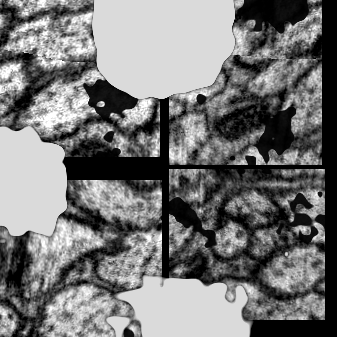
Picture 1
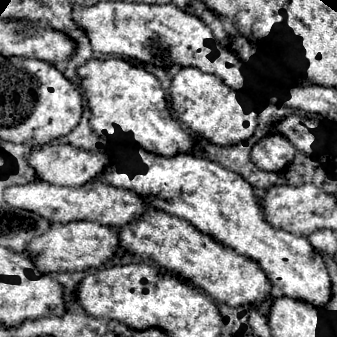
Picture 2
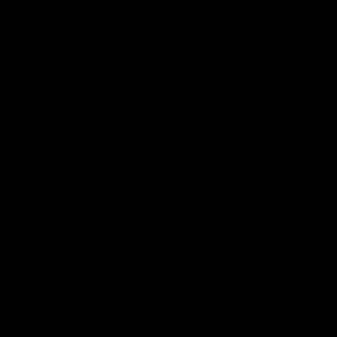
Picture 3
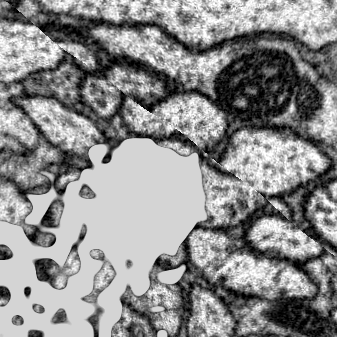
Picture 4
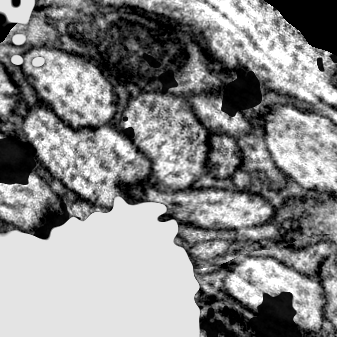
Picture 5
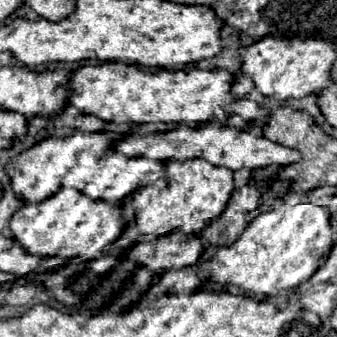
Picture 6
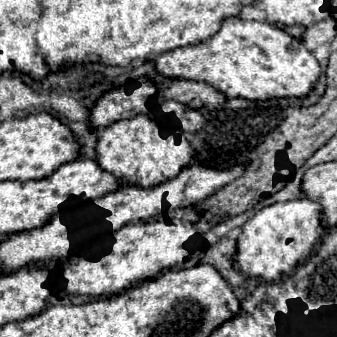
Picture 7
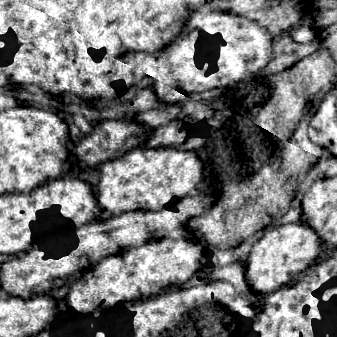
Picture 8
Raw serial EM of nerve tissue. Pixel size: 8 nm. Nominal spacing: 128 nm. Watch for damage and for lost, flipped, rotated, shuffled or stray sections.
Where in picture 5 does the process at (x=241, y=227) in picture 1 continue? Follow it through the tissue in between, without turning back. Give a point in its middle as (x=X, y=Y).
(x=225, y=156)

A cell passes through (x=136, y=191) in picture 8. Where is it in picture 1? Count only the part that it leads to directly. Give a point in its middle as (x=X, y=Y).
(x=151, y=260)

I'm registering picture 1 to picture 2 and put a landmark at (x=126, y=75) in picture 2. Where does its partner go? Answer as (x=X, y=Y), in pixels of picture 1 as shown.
(x=56, y=308)

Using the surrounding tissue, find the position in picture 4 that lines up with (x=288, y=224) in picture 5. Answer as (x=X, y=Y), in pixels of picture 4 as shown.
(x=16, y=116)

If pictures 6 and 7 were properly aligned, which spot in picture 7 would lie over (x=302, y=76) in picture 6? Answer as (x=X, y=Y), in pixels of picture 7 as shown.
(x=305, y=211)

